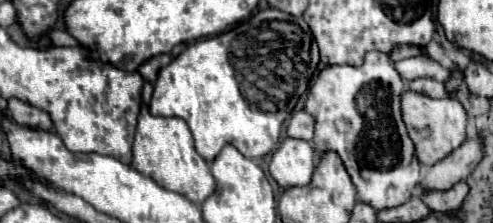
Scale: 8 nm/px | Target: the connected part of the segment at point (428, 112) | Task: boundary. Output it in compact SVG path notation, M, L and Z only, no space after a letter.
M406 91L406 95L402 97L402 115L404 115L404 123L410 131L410 137L414 139L416 155L422 165L434 165L434 163L442 161L446 155L452 153L452 149L460 147L466 141L468 115L466 115L462 103L454 97L432 99L422 93Z

